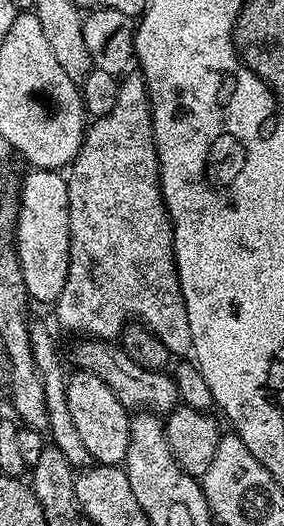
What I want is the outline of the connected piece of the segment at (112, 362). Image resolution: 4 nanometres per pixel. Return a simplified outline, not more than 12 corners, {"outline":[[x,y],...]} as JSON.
{"outline":[[78,340],[78,370],[130,412],[179,405],[169,373],[140,368],[114,340]]}

